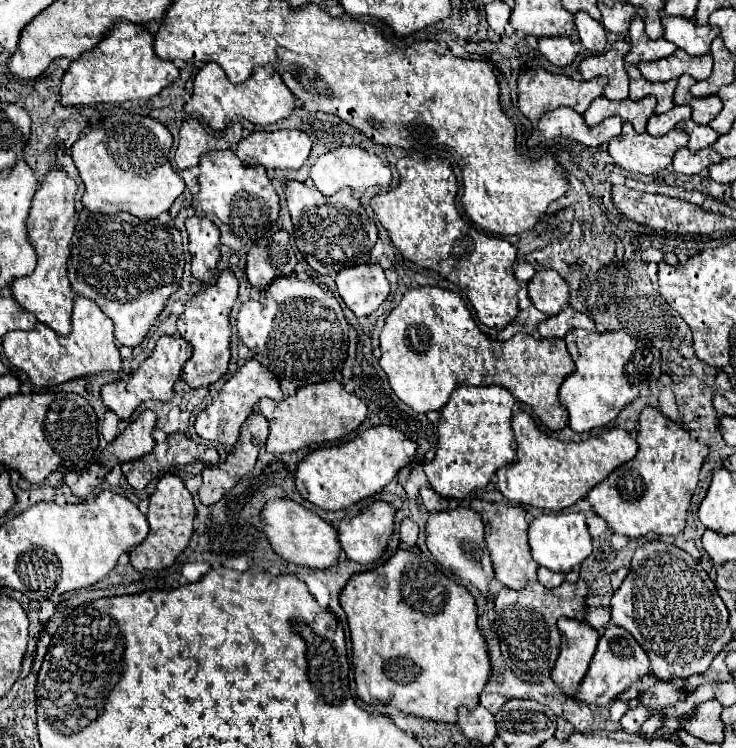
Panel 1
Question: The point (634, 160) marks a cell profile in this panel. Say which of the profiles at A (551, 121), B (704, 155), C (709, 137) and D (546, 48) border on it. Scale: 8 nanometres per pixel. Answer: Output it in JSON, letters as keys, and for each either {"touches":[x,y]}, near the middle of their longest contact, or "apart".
{"A":{"touches":[618,135]},"B":{"touches":[675,153]},"C":{"touches":[687,135]},"D":"apart"}

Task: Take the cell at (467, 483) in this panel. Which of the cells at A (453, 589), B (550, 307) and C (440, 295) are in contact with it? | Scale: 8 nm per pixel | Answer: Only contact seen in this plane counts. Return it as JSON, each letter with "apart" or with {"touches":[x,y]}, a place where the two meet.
{"A":"apart","B":"apart","C":{"touches":[479,385]}}

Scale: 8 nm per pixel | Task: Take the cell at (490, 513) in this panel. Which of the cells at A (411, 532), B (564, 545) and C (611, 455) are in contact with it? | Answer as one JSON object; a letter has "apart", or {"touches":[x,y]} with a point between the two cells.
{"A":"apart","B":{"touches":[530,547]},"C":{"touches":[515,504]}}

